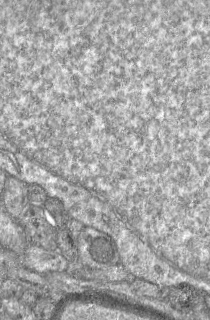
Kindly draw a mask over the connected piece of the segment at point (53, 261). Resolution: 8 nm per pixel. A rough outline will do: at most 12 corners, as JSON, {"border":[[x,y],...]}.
{"border":[[29,243],[22,265],[40,274],[71,268],[58,250]]}

